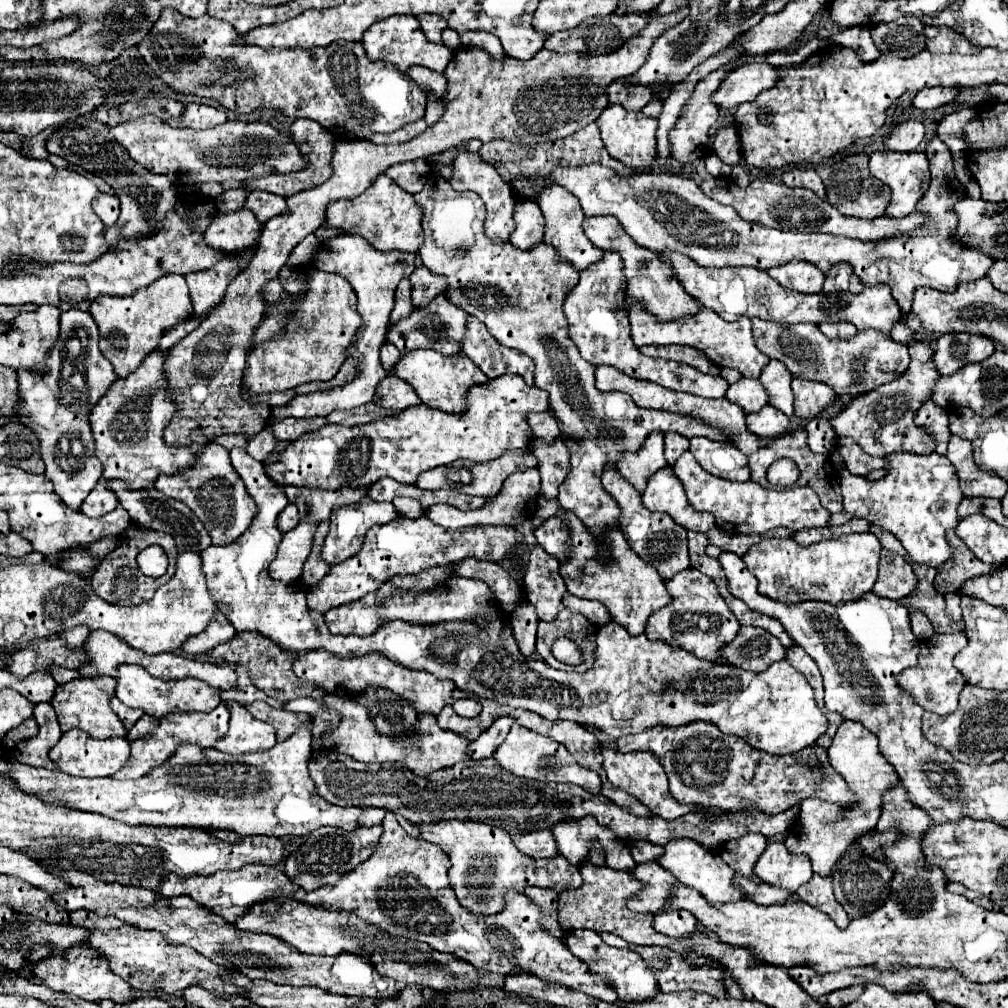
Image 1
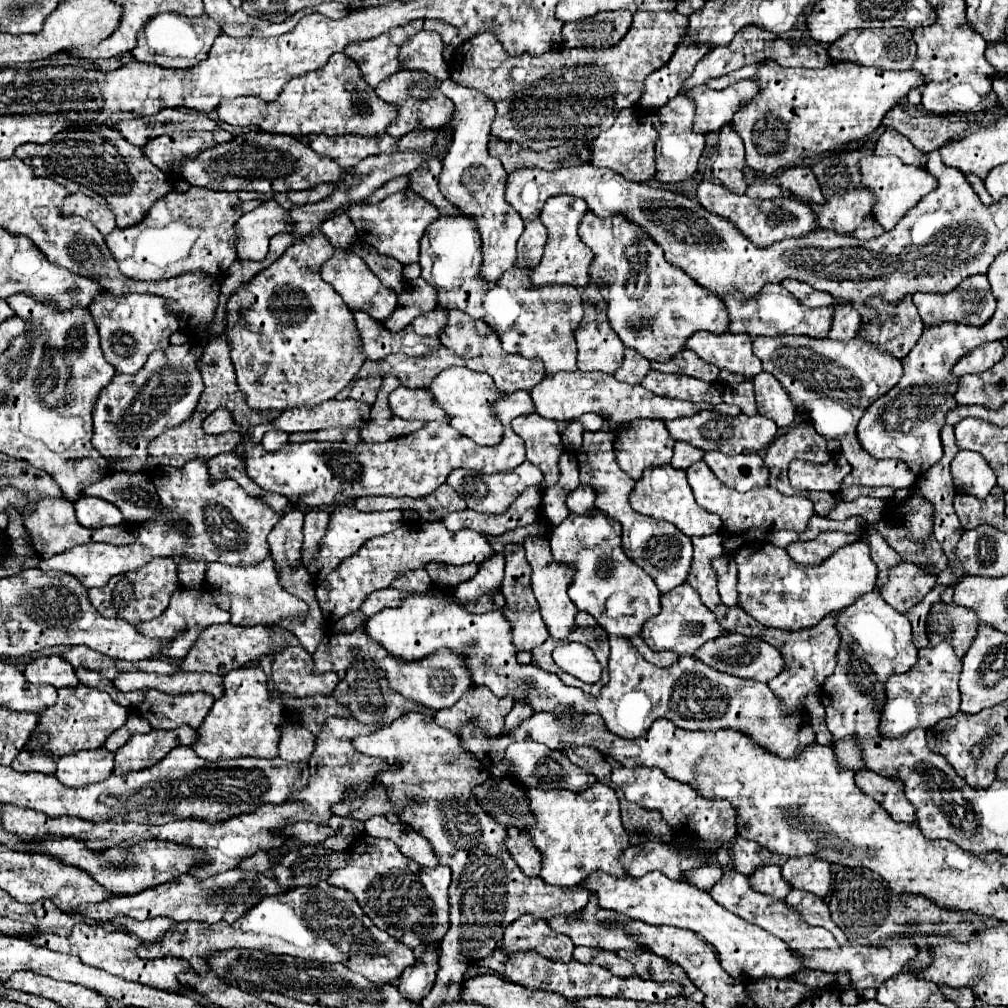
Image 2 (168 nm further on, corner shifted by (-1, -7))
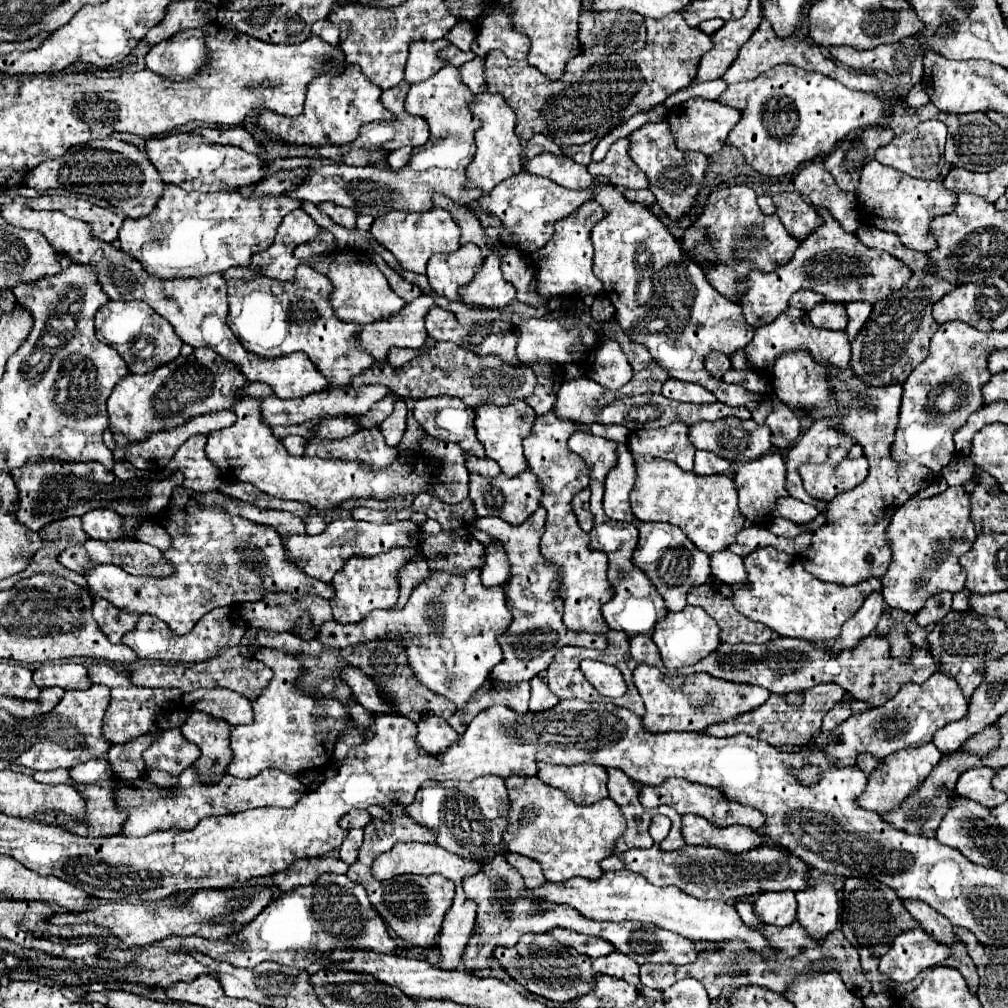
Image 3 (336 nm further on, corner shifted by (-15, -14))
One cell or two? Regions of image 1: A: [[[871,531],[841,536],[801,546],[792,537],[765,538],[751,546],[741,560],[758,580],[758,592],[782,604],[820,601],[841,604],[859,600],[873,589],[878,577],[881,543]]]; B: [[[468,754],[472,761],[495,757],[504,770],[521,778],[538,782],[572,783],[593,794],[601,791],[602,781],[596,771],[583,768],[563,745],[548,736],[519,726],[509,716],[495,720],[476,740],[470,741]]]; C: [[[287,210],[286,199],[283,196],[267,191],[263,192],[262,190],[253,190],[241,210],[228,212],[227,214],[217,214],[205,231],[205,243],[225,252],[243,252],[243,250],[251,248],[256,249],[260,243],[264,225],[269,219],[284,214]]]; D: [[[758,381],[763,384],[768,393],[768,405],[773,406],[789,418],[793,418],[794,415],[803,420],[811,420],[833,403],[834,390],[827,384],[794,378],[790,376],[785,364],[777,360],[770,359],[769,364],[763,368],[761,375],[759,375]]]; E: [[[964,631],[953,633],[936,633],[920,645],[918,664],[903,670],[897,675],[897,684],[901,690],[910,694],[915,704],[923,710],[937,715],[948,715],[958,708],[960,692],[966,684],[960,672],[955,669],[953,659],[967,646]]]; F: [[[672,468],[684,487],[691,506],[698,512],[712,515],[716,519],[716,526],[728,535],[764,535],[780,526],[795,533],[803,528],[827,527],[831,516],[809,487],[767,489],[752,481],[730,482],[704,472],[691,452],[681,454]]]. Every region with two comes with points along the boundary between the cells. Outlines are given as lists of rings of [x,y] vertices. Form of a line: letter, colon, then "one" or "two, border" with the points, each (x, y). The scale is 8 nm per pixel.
A: one
B: two, border (514, 721), (506, 736), (492, 754), (493, 756)
C: two, border (243, 207), (247, 207), (263, 225)
D: two, border (793, 377), (791, 390), (794, 414)
E: one
F: one

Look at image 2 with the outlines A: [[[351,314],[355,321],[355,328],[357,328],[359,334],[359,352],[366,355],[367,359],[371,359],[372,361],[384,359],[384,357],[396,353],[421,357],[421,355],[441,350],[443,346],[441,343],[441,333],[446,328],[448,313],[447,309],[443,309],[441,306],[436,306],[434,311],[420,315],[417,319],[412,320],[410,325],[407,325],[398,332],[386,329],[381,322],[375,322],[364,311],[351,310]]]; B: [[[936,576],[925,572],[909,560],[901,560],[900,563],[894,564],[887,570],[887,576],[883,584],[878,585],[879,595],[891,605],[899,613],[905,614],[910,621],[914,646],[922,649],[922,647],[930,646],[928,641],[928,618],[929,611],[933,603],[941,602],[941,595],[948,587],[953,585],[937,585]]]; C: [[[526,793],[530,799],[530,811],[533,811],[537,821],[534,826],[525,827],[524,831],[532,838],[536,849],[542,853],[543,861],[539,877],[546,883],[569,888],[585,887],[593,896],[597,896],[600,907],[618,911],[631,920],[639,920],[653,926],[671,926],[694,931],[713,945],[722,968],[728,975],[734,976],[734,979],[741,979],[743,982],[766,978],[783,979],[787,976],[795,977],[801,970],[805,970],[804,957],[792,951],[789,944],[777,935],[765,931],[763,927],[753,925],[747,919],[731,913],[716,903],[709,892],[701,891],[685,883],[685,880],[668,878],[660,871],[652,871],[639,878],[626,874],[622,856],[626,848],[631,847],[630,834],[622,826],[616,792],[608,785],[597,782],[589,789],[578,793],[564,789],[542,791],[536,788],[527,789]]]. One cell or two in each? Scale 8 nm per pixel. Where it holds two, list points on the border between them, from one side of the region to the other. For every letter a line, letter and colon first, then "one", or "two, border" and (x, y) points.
A: one
B: two, border (936, 585), (920, 599), (904, 613)
C: two, border (627, 874), (615, 877), (601, 870), (595, 870), (579, 885)

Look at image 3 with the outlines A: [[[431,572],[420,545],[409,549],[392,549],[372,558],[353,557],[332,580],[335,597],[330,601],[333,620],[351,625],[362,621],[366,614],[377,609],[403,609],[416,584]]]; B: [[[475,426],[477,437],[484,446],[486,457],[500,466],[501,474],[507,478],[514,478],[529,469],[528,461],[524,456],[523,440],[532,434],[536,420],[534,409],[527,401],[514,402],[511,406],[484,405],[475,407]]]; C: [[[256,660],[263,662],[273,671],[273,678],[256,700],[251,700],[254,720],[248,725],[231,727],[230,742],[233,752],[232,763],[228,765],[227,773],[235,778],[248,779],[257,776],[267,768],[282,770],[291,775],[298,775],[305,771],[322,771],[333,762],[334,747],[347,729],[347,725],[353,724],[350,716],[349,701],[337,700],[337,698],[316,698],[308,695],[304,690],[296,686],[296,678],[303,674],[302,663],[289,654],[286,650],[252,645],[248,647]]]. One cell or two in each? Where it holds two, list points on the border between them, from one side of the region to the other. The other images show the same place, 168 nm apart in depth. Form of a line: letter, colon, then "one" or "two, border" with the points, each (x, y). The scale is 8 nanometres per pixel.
A: two, border (424, 558), (413, 557), (397, 571), (398, 596), (393, 608)
B: one
C: one

